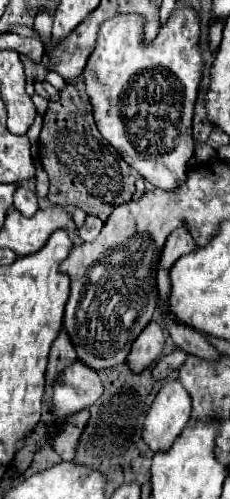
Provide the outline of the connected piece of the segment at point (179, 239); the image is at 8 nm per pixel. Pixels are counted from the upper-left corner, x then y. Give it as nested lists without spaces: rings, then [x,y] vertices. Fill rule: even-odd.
[[[180,226],[178,230],[174,230],[168,240],[166,240],[166,246],[162,250],[162,256],[160,256],[160,268],[158,268],[158,288],[160,288],[160,296],[166,298],[168,290],[170,290],[170,266],[180,258],[180,256],[186,256],[190,252],[198,250],[198,246],[194,244],[194,238],[190,236],[188,228],[186,226]]]

